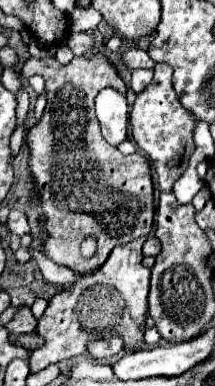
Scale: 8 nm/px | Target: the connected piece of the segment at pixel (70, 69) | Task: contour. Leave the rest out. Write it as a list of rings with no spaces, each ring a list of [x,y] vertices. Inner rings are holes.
[[[92,54],[90,60],[86,56],[74,58],[68,66],[60,66],[56,58],[30,58],[24,68],[22,76],[42,76],[46,82],[46,110],[42,120],[32,126],[26,134],[26,144],[30,148],[30,160],[28,168],[36,186],[36,196],[40,202],[40,222],[46,230],[48,238],[44,240],[46,256],[54,260],[60,266],[66,266],[74,270],[80,276],[92,274],[98,270],[106,256],[110,256],[110,250],[118,244],[132,242],[138,238],[138,234],[148,234],[152,230],[154,222],[154,186],[152,186],[152,174],[150,164],[142,154],[122,156],[118,148],[110,146],[102,134],[100,126],[94,114],[94,98],[102,88],[114,88],[114,90],[128,90],[124,80],[118,76],[116,68],[100,54]],[[84,236],[96,236],[98,238],[98,254],[84,262],[80,258],[80,242]]]

